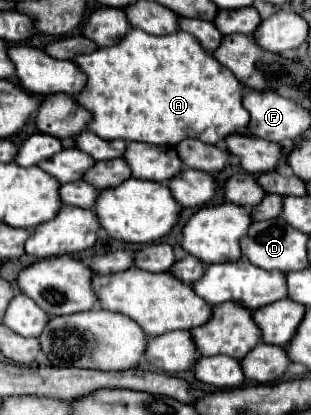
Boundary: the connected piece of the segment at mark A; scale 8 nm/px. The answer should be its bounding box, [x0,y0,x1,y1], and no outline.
[73,29,249,145]

